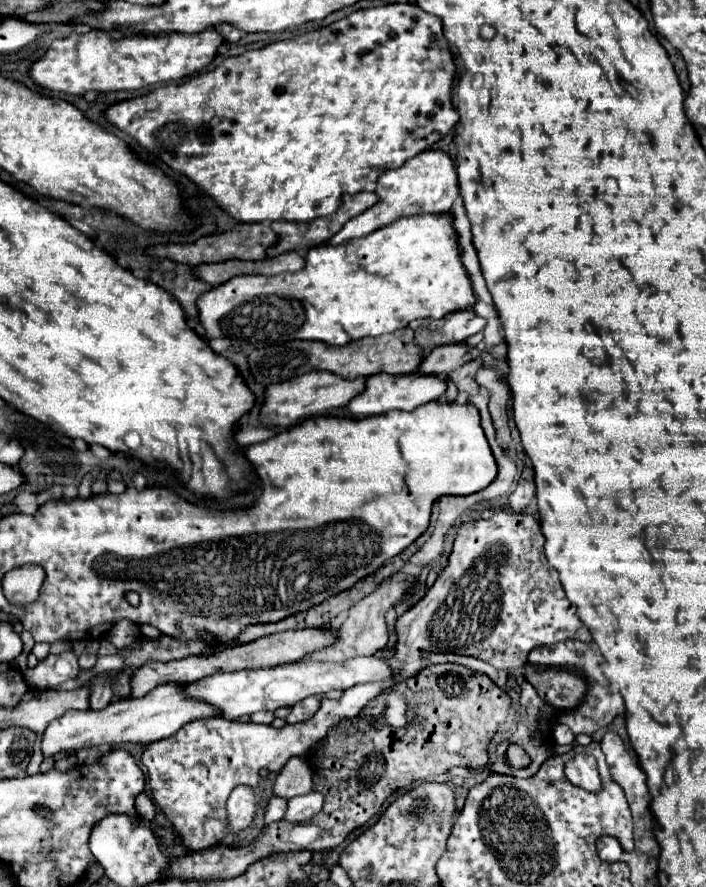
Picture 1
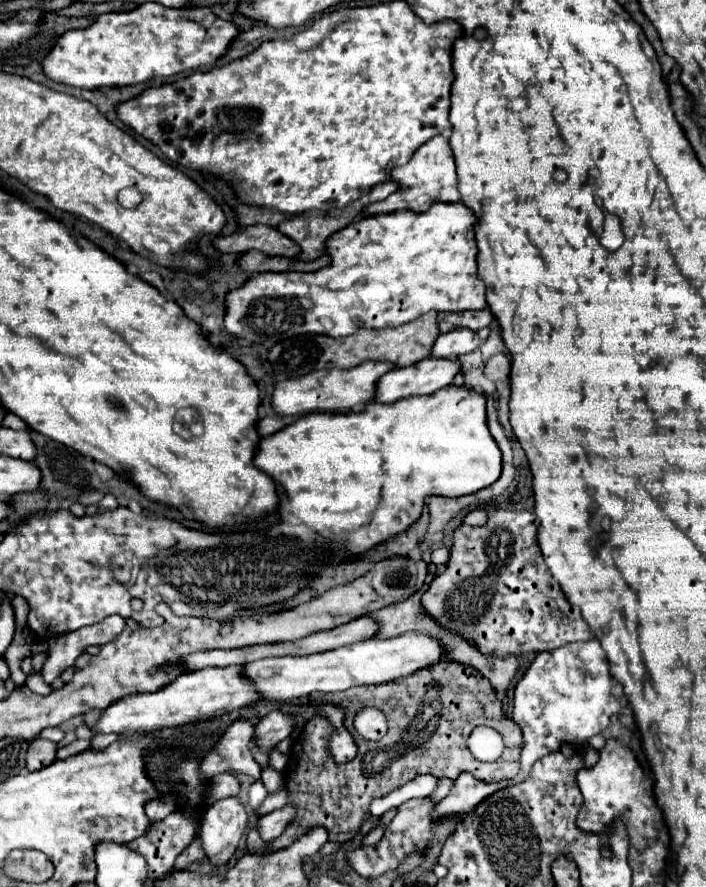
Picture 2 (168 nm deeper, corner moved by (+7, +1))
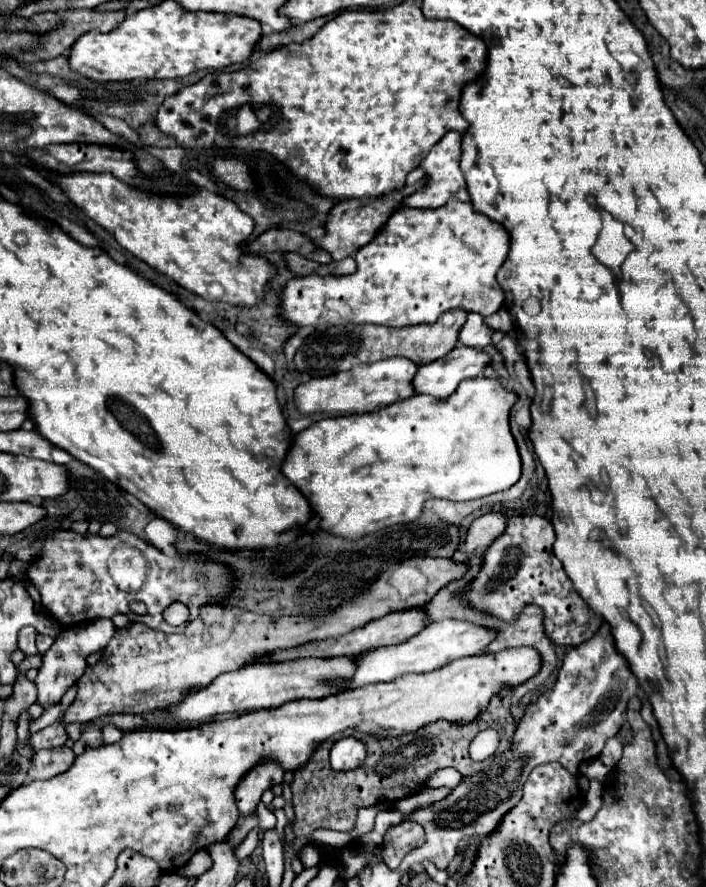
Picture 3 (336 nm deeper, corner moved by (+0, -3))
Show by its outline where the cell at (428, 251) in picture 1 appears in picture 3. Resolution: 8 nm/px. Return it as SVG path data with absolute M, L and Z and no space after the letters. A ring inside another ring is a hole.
M451 199L451 203L437 209L409 209L399 207L391 219L385 223L383 231L357 253L355 275L335 275L335 277L297 277L291 279L281 295L283 317L299 327L307 325L351 325L351 323L375 323L387 327L411 327L421 323L435 323L437 317L451 309L475 311L489 317L501 309L505 303L505 293L499 287L495 273L503 265L509 253L509 233L501 223L491 221L473 211L471 203Z

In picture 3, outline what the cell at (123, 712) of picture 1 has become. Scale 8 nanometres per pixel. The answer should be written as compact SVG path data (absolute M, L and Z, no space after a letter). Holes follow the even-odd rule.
M327 657L327 659L297 659L297 661L281 661L281 663L253 663L247 667L241 667L239 671L223 673L215 679L209 687L191 693L183 703L169 707L169 715L173 721L179 723L191 723L199 721L205 723L215 715L221 713L245 713L255 709L275 709L287 701L295 699L323 699L329 695L337 695L343 691L343 687L337 685L341 679L351 679L357 669L355 657Z

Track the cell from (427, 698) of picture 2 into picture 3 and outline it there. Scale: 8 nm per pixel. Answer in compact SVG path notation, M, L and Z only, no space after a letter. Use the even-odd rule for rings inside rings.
M491 699L487 711L483 711L475 721L467 725L455 725L447 721L435 721L411 735L401 735L397 739L377 739L371 735L355 733L363 741L367 757L355 771L333 771L329 765L329 747L343 737L353 737L353 733L337 733L313 753L311 761L293 773L293 807L295 807L295 825L293 831L297 837L311 835L315 829L335 829L351 831L355 827L357 809L371 807L383 801L397 801L407 795L417 793L425 781L443 767L457 769L463 777L479 771L479 763L471 761L467 745L481 729L495 729L501 739L501 749L505 749L515 735L515 721L509 709L503 707L501 699Z

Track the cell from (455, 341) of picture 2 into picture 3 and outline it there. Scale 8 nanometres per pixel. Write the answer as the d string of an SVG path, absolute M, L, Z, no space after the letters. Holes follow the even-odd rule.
M471 313L467 317L467 323L463 325L463 331L459 333L459 341L463 345L483 349L491 343L491 335L493 335L493 329L483 321L483 317L479 313Z

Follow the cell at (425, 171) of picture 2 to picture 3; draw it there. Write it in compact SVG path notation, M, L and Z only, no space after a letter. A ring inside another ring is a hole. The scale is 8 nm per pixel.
M451 131L447 133L431 151L429 155L423 159L421 167L427 171L429 175L429 181L425 183L425 187L417 189L413 195L409 195L403 205L407 207L417 207L417 209L425 209L425 207L441 207L449 201L449 197L457 197L459 201L469 201L469 191L467 191L467 183L465 183L465 177L461 173L461 167L459 167L459 161L461 161L461 133L457 131Z

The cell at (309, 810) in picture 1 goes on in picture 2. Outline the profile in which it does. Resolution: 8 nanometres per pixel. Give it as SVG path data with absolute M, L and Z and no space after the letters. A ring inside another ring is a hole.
M286 805L282 809L276 809L272 813L266 813L258 819L258 829L260 835L264 835L264 839L276 839L298 815L298 807L296 805Z

